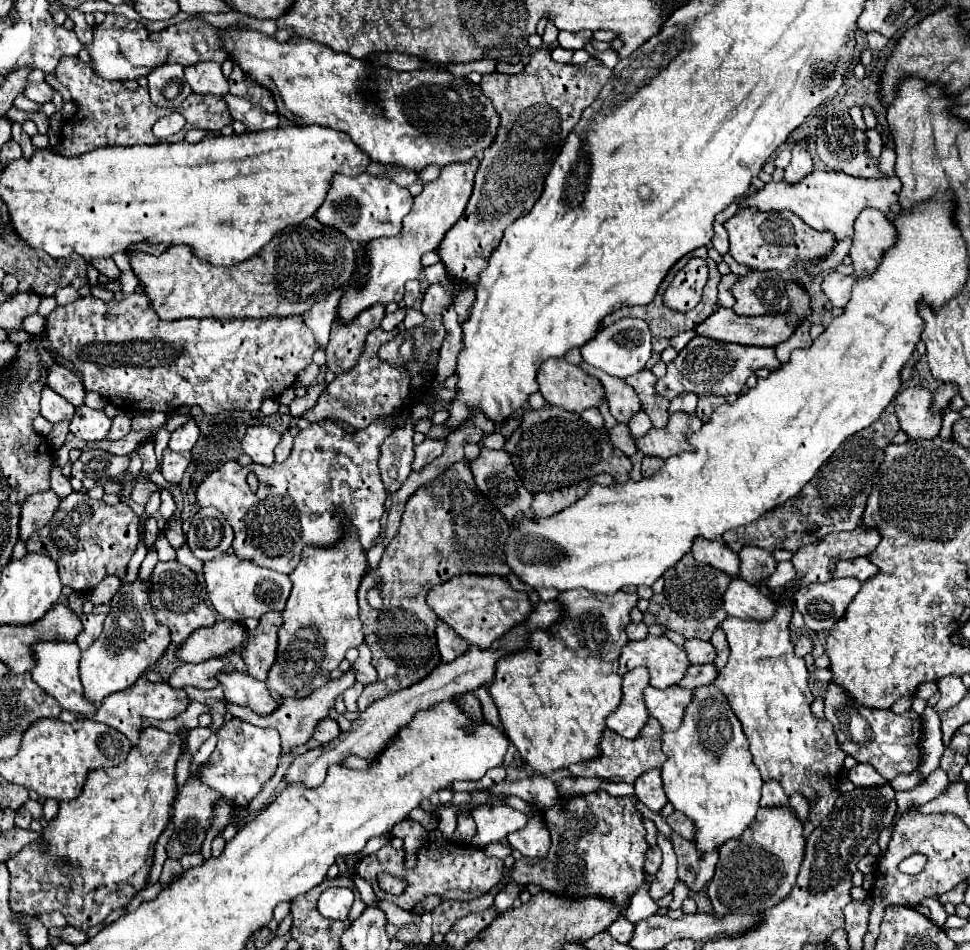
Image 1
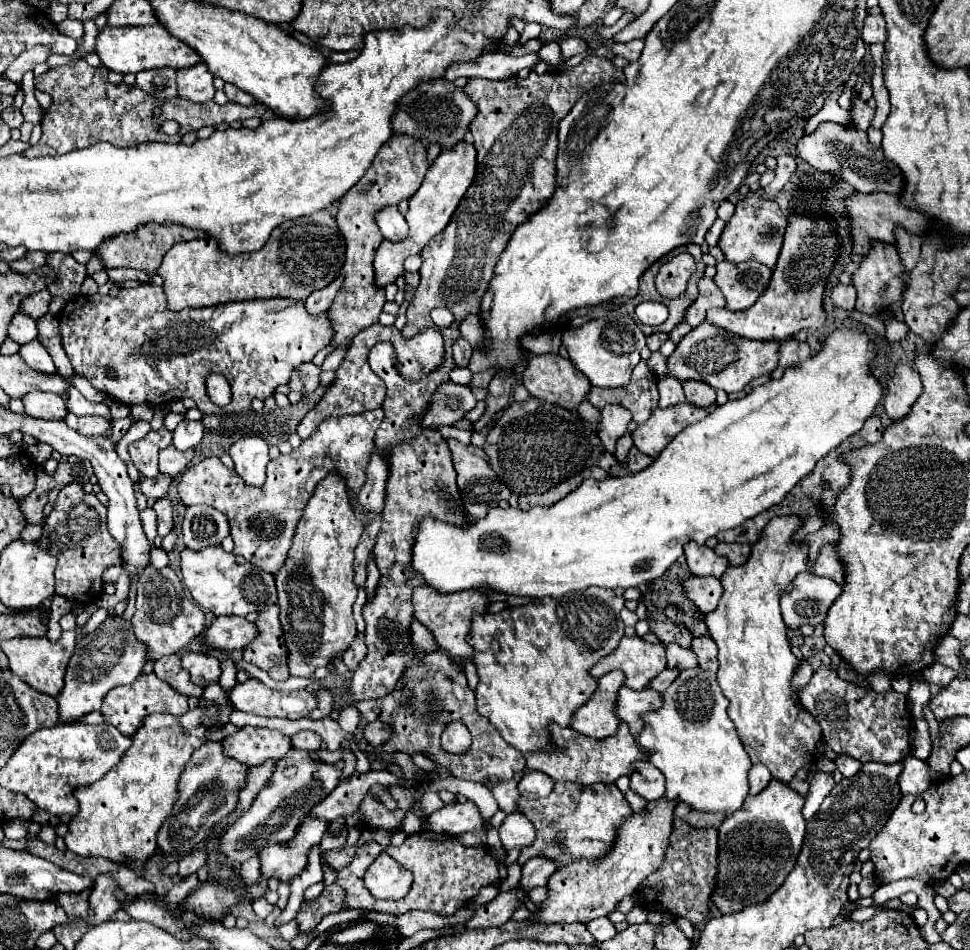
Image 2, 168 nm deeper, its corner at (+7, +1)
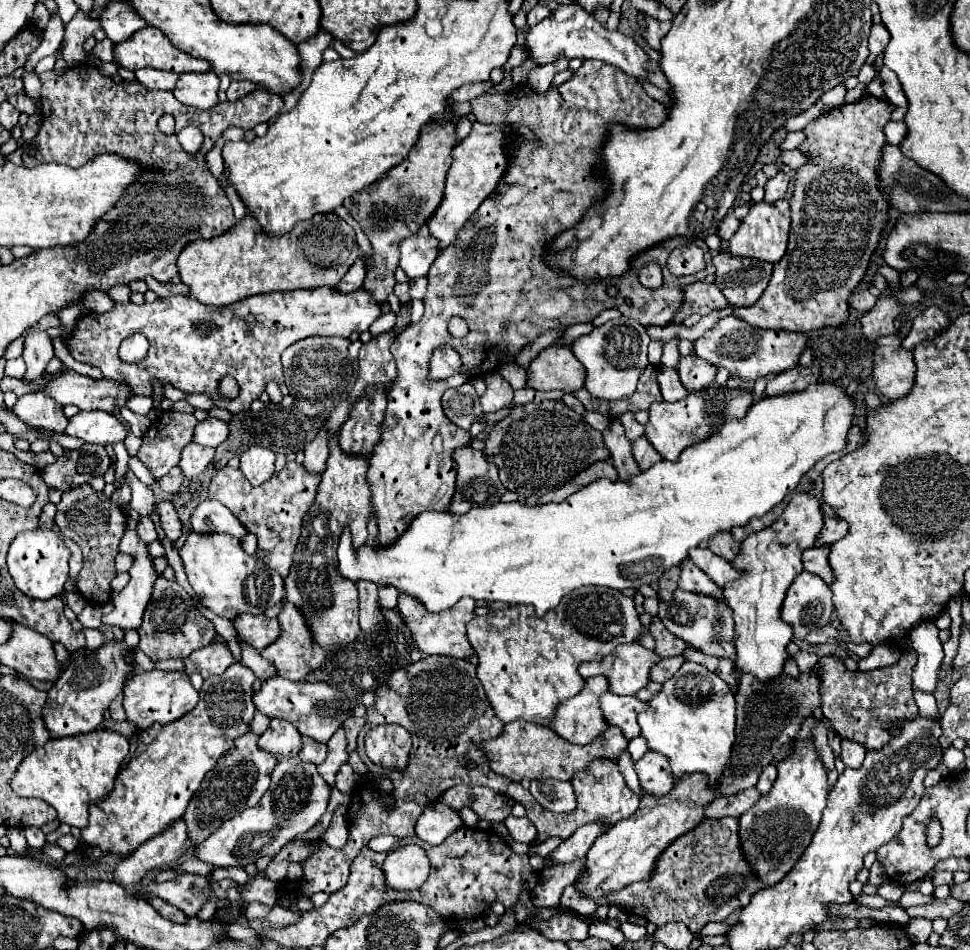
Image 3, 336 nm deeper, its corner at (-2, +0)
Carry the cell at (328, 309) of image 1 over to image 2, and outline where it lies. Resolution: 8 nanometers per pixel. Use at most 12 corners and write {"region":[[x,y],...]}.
{"region":[[342,277],[334,279],[326,289],[312,291],[304,301],[310,315],[328,311],[338,289]]}

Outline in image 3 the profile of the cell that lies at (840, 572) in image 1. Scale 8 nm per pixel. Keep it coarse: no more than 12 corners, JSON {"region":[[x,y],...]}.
{"region":[[813,546],[803,552],[807,572],[833,584],[827,564],[829,546]]}

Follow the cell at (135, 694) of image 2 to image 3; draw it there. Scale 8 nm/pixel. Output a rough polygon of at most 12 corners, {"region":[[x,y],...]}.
{"region":[[137,672],[123,688],[139,730],[169,724],[199,702],[185,672]]}

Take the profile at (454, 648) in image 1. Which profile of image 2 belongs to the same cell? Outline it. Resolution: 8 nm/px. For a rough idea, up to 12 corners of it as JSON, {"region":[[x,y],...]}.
{"region":[[412,623],[412,641],[426,653],[440,649],[432,631]]}

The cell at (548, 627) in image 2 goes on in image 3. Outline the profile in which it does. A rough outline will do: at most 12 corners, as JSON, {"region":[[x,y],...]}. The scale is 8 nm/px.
{"region":[[583,586],[467,638],[501,722],[549,724],[577,668],[639,638],[633,598]]}

